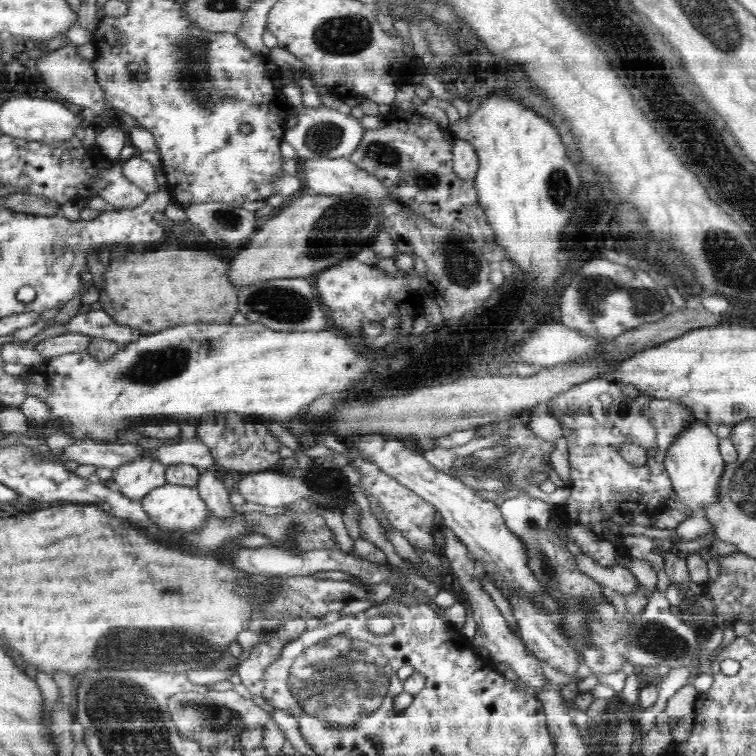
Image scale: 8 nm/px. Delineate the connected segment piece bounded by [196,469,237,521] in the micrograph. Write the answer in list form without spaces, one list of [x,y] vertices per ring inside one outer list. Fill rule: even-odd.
[[[215,469],[202,470],[196,487],[210,514],[224,519],[224,521],[231,521],[231,518],[237,514],[231,507],[231,500],[228,497],[229,491],[222,483],[221,475]]]

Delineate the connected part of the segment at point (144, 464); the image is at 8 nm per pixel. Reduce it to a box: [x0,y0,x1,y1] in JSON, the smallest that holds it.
[113,455,167,500]

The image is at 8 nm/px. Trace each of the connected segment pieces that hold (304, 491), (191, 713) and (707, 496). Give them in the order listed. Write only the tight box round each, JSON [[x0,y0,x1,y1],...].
[[238,468,314,506],[168,690,273,746],[664,420,726,514]]

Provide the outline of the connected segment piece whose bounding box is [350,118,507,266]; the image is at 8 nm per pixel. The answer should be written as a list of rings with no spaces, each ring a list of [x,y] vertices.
[[[406,118],[392,120],[382,130],[364,130],[358,148],[350,157],[358,168],[374,175],[388,192],[394,193],[398,202],[441,228],[470,235],[481,246],[484,257],[493,266],[498,266],[507,258],[505,249],[496,243],[496,235],[479,204],[475,179],[464,181],[454,172],[452,136],[448,128],[441,128],[431,119],[420,118],[418,122]]]

